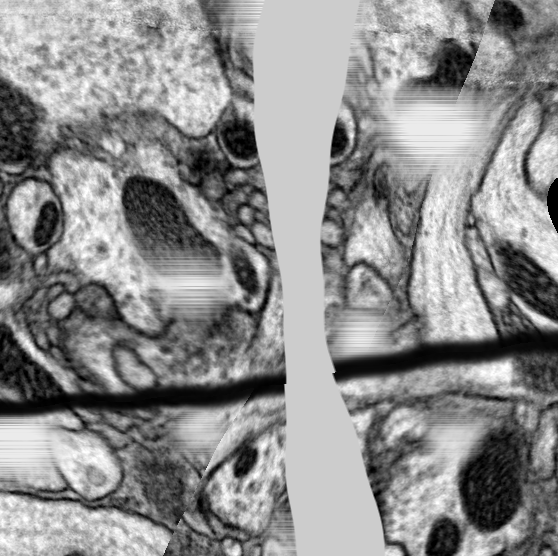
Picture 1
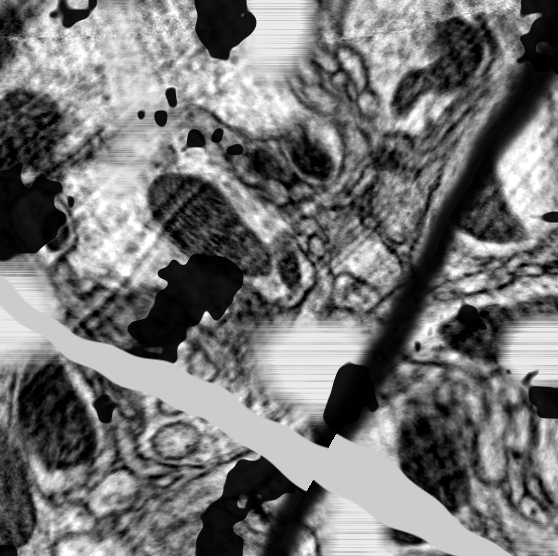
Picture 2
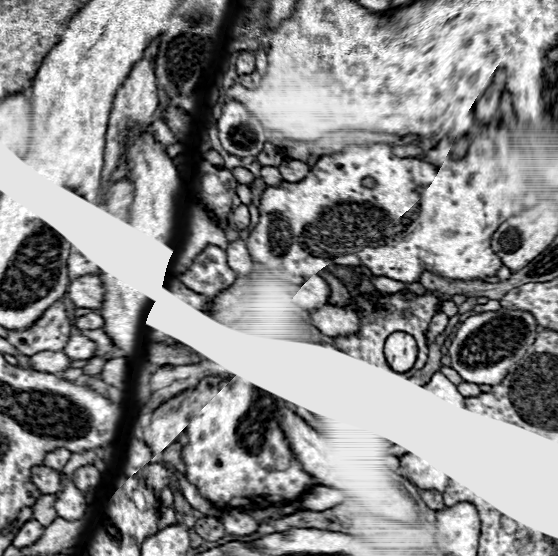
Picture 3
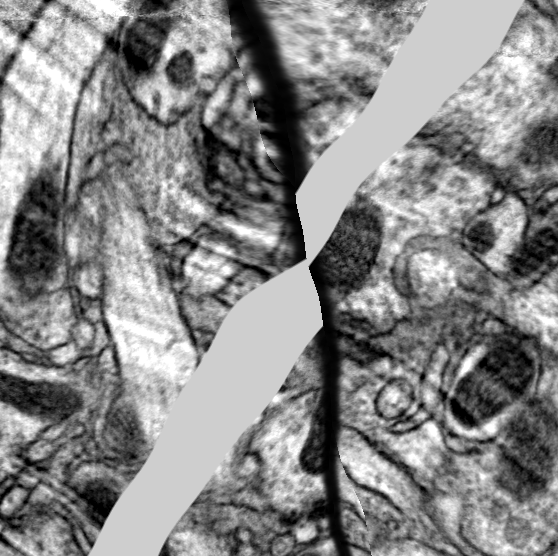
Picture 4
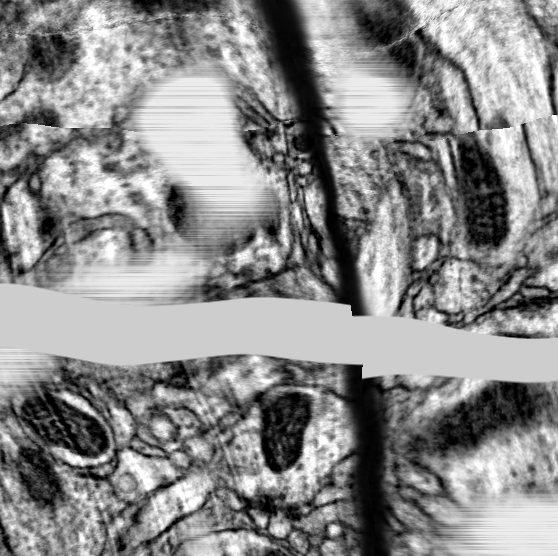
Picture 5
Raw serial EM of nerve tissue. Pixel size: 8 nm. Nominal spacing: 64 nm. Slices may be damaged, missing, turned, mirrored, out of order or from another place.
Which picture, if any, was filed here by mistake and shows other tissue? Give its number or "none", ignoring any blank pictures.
none

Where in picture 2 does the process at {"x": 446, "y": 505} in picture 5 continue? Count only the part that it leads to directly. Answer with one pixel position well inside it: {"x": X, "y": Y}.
{"x": 520, "y": 430}

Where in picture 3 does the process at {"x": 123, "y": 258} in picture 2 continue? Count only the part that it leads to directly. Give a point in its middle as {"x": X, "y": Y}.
{"x": 421, "y": 223}

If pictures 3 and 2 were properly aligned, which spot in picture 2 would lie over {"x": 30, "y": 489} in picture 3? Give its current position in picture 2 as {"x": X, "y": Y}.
{"x": 530, "y": 449}

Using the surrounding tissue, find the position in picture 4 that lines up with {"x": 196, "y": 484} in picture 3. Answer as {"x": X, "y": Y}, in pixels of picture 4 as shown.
{"x": 271, "y": 509}

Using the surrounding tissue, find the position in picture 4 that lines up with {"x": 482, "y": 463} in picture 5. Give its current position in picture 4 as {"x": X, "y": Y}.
{"x": 14, "y": 415}

